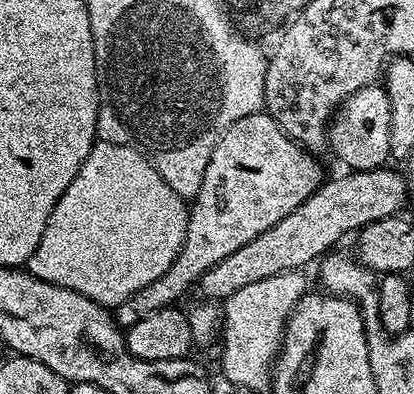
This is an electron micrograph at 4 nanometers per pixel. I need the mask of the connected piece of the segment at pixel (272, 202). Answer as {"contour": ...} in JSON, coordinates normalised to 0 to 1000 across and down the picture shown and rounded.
{"contour":[[[638,282],[597,292],[558,322],[548,322],[519,383],[510,383],[510,414],[500,414],[500,434],[490,434],[490,475],[481,475],[473,500],[464,503],[447,612],[428,642],[428,655],[394,698],[384,698],[384,708],[374,708],[374,718],[297,759],[297,769],[287,769],[271,787],[275,815],[295,838],[307,840],[319,825],[336,820],[336,810],[386,784],[425,777],[428,761],[464,723],[469,731],[483,716],[486,701],[510,678],[519,678],[519,668],[531,668],[548,657],[548,647],[577,637],[577,627],[606,617],[616,596],[635,596],[645,576],[664,576],[674,556],[703,546],[703,536],[729,520],[773,475],[775,462],[787,457],[790,439],[775,431],[773,414],[756,398],[763,396],[696,348],[674,322],[674,312],[664,312],[664,302],[655,302]]]}

